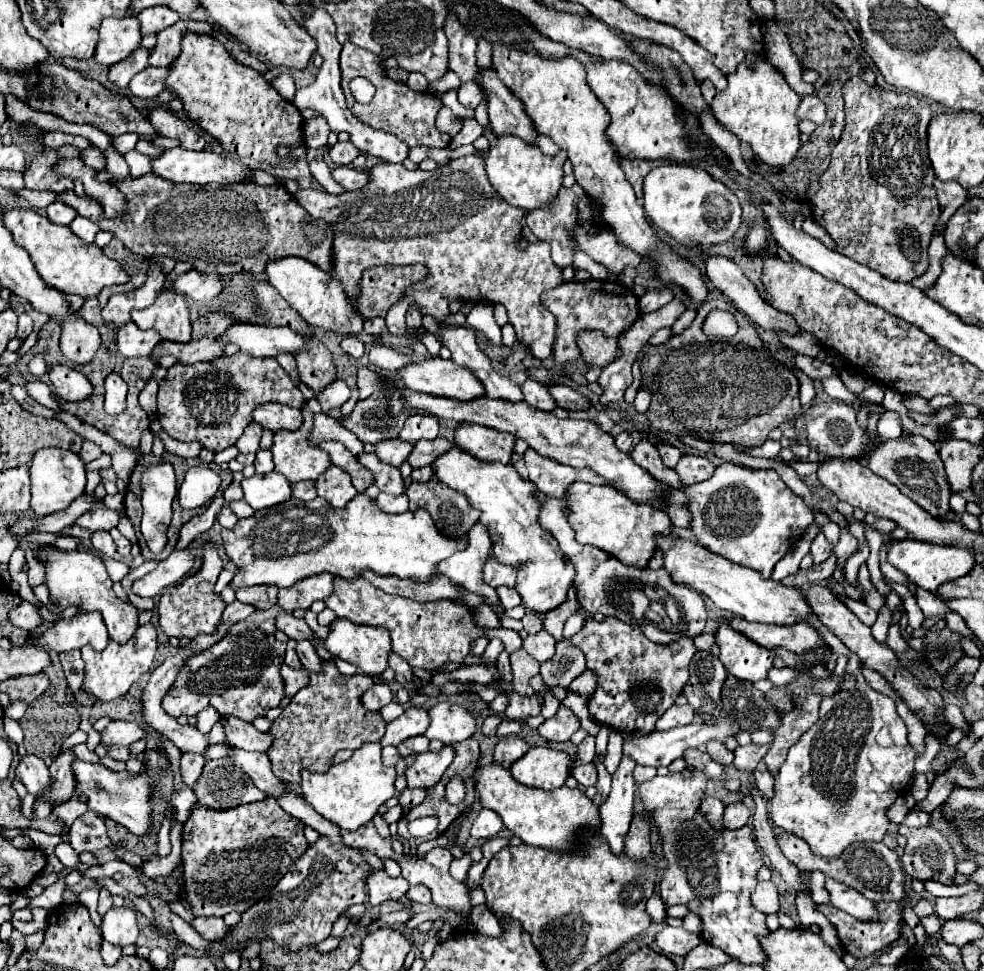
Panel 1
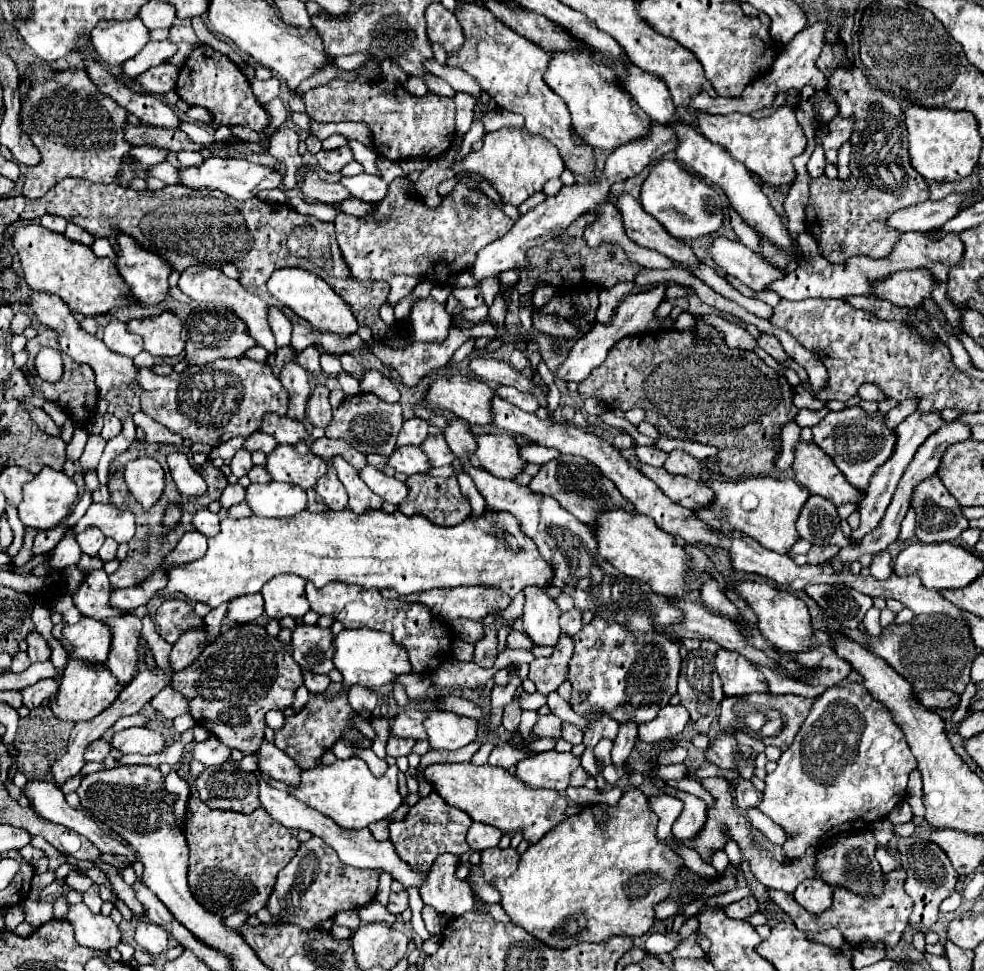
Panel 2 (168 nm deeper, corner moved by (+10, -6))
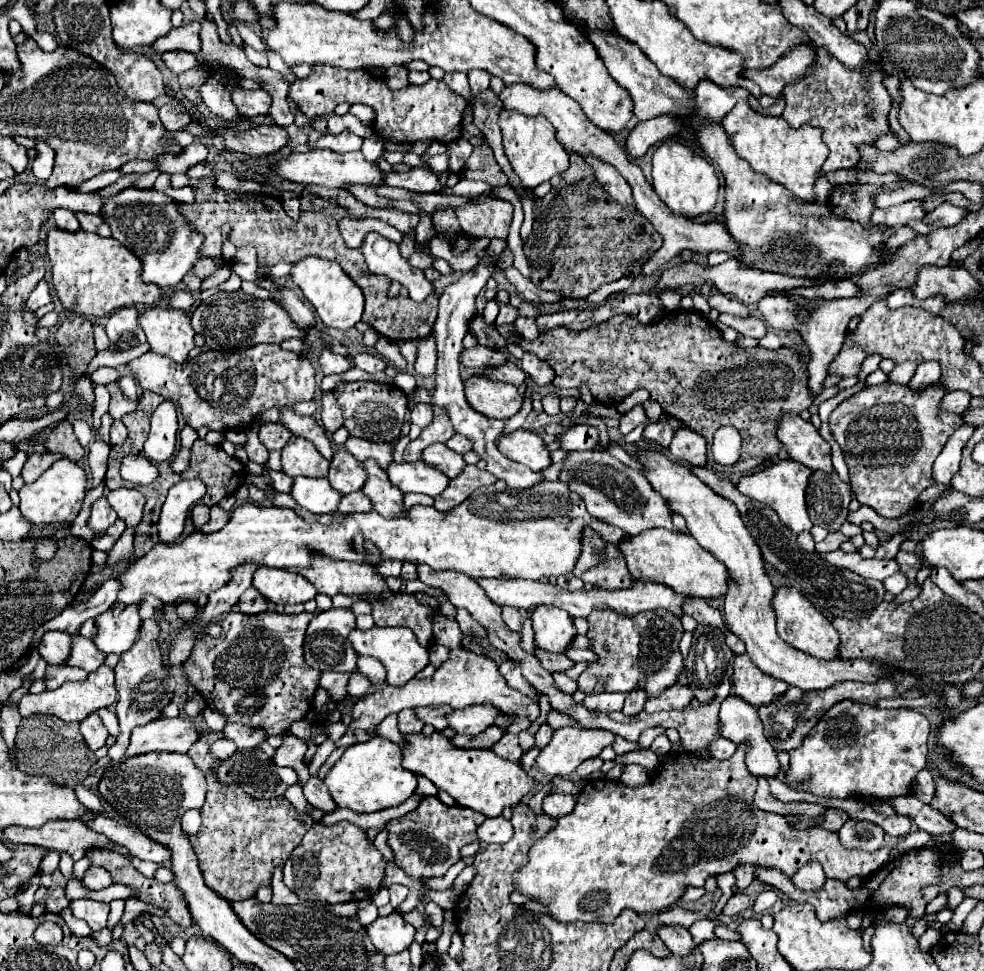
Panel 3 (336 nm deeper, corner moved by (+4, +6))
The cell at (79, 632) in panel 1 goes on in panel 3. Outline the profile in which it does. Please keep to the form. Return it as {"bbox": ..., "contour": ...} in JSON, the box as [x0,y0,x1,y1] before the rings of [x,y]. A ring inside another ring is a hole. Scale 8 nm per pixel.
{"bbox":[94,605,142,653],"contour":[[[128,605],[120,617],[112,617],[110,611],[98,617],[98,637],[94,639],[96,647],[104,653],[124,653],[138,641],[138,631],[142,619],[138,615],[138,605]]]}

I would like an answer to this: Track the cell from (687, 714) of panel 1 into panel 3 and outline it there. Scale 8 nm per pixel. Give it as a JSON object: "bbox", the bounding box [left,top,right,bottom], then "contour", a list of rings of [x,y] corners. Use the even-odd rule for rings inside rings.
{"bbox":[644,683,694,713],"contour":[[[674,683],[664,693],[648,697],[648,701],[644,705],[644,711],[646,713],[656,713],[656,711],[684,709],[684,707],[690,705],[692,699],[694,699],[694,693],[690,691],[690,687],[684,687],[680,683]]]}

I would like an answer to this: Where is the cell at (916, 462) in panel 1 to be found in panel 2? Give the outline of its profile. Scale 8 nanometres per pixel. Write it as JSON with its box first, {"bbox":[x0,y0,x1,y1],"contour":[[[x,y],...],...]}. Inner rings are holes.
{"bbox":[910,475,968,543],"contour":[[[930,475],[928,479],[920,481],[910,499],[912,509],[916,511],[916,537],[924,543],[942,543],[942,541],[954,541],[964,529],[968,529],[966,517],[960,513],[960,505],[950,497],[948,489],[942,485],[938,475]]]}

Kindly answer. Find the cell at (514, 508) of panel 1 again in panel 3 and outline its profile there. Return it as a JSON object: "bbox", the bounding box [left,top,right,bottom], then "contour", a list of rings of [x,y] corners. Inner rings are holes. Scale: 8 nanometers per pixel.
{"bbox":[532,605,576,653],"contour":[[[538,605],[532,611],[532,625],[534,625],[534,643],[542,651],[564,653],[570,647],[572,639],[576,637],[572,617],[564,613],[564,609]]]}

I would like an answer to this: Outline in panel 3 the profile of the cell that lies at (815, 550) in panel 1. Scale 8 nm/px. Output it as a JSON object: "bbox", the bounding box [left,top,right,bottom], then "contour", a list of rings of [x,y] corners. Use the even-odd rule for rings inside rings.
{"bbox":[816,531,848,553],"contour":[[[840,531],[828,533],[828,537],[826,537],[824,541],[816,543],[816,551],[818,551],[818,553],[830,553],[830,551],[836,551],[836,549],[840,549],[840,545],[842,545],[844,541],[848,541],[848,537],[842,535]]]}

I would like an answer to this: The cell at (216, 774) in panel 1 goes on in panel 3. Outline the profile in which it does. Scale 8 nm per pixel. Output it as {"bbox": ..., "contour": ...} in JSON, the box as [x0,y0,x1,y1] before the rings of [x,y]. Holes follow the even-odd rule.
{"bbox":[216,751,298,799],"contour":[[[250,751],[234,753],[216,767],[216,777],[224,783],[238,783],[256,799],[274,799],[284,795],[290,785],[298,783],[298,775],[290,767],[258,761]]]}

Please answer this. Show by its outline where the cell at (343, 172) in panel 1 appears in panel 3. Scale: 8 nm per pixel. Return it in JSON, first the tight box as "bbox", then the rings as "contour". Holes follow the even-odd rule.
{"bbox":[386,167,444,193],"contour":[[[414,167],[406,173],[386,173],[386,185],[418,193],[440,193],[444,189],[438,181],[438,175],[430,173],[424,167]]]}

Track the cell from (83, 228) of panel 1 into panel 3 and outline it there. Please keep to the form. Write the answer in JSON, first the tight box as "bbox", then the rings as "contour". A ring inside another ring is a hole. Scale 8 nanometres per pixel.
{"bbox":[76,213,104,233],"contour":[[[76,213],[76,217],[80,221],[82,231],[92,231],[92,233],[96,233],[98,225],[104,221],[102,215],[90,215],[90,213]]]}

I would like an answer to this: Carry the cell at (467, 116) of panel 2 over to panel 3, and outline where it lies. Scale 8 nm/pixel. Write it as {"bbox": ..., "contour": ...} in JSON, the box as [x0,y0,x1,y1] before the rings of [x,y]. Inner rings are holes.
{"bbox":[468,69,490,101],"contour":[[[474,69],[474,71],[468,73],[468,79],[470,79],[470,89],[472,89],[472,101],[474,101],[474,97],[478,93],[482,93],[482,91],[488,89],[490,75],[486,71],[482,71],[482,69]]]}

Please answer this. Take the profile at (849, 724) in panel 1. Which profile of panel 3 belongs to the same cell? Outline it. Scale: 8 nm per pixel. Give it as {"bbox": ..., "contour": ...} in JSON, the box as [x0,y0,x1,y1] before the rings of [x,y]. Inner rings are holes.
{"bbox":[786,701,930,799],"contour":[[[852,701],[836,703],[808,733],[804,745],[790,753],[790,771],[786,783],[796,791],[810,791],[824,797],[878,797],[888,799],[896,793],[910,793],[914,777],[926,767],[930,723],[924,715],[910,709],[876,709],[874,705],[860,705]]]}

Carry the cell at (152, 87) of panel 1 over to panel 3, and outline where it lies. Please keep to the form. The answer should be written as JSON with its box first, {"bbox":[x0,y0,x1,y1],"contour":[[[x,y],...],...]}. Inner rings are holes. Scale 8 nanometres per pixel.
{"bbox":[162,51,198,75],"contour":[[[168,51],[162,55],[162,61],[164,65],[174,73],[174,75],[180,75],[188,69],[192,69],[198,61],[196,61],[196,55],[192,53],[186,53],[186,51]]]}

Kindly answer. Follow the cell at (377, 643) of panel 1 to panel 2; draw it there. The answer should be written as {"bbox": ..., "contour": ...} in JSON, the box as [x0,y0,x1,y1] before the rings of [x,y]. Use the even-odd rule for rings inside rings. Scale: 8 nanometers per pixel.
{"bbox":[334,629,410,689],"contour":[[[342,629],[334,637],[334,667],[342,673],[346,685],[364,685],[370,689],[392,683],[396,675],[410,673],[410,663],[406,661],[406,653],[394,645],[394,639],[388,633],[376,629]]]}

